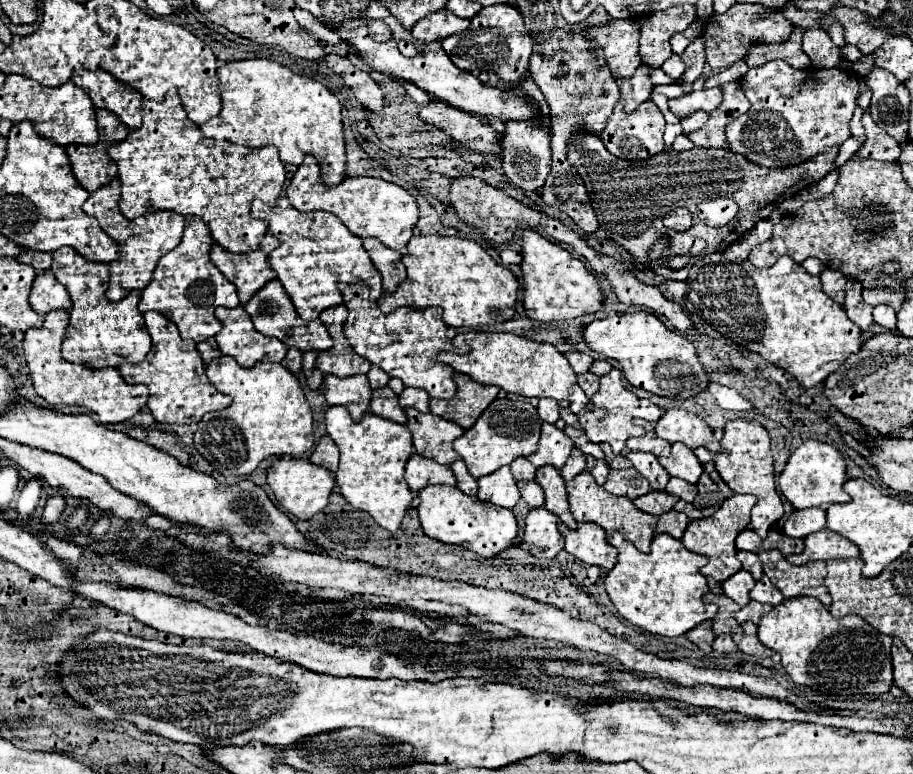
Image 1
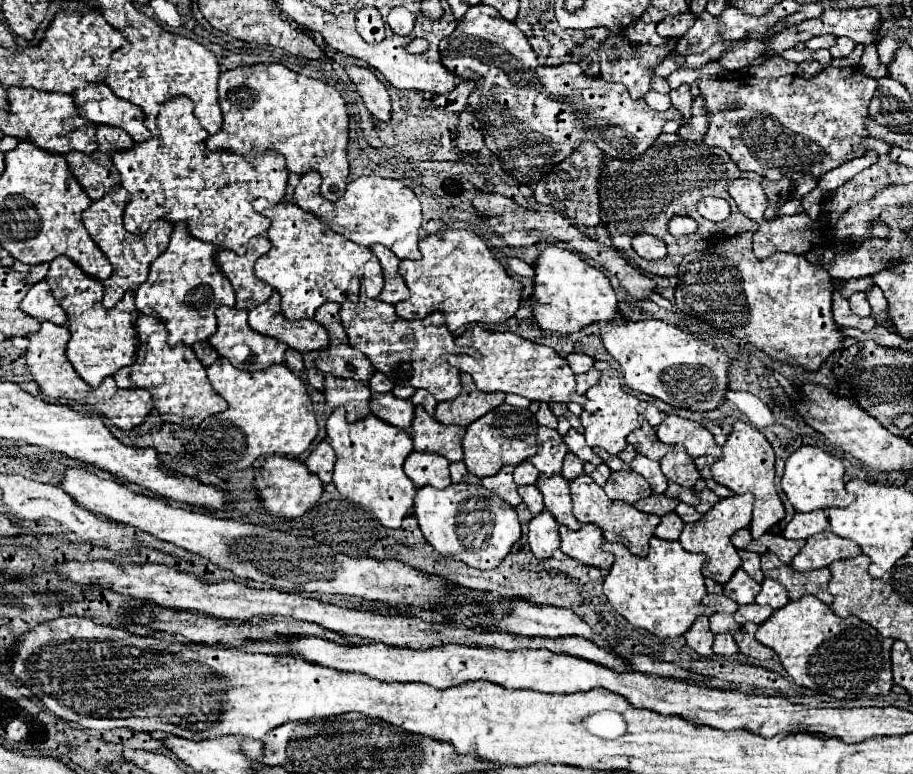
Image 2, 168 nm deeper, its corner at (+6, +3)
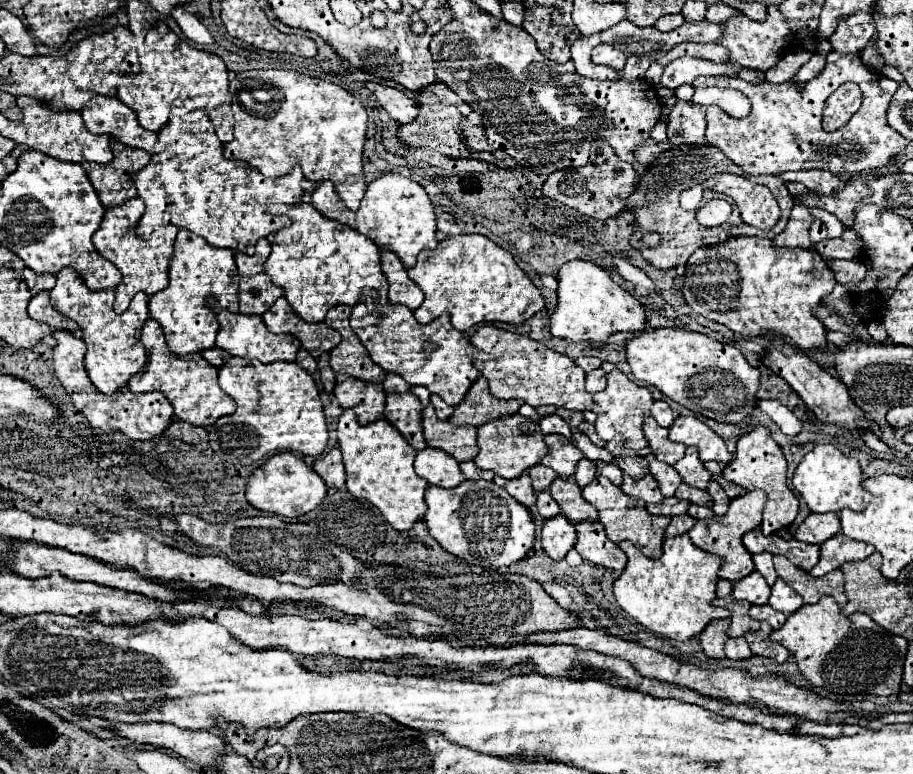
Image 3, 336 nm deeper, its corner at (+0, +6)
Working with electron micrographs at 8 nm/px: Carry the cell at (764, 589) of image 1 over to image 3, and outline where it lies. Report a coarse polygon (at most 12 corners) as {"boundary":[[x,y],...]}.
{"boundary":[[781,578],[771,586],[769,606],[793,614],[803,600]]}

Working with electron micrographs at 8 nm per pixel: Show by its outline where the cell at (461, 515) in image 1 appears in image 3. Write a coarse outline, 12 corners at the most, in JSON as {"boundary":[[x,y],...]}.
{"boundary":[[485,480],[427,486],[443,550],[499,570],[527,556],[535,524]]}

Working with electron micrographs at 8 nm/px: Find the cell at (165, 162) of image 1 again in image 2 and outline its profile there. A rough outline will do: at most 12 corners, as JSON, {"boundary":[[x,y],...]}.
{"boundary":[[185,95],[115,153],[125,229],[159,219],[247,251],[279,203],[285,157],[209,151]]}

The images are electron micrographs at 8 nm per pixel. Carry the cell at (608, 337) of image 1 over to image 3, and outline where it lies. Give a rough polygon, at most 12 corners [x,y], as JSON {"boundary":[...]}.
{"boundary":[[683,328],[625,342],[637,380],[719,422],[757,404],[761,372]]}

